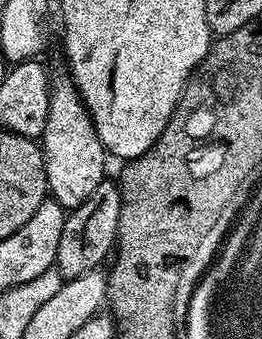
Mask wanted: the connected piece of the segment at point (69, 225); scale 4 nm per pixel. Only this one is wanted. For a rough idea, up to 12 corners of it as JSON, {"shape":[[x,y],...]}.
{"shape":[[120,184],[64,216],[54,264],[65,280],[113,254]]}

